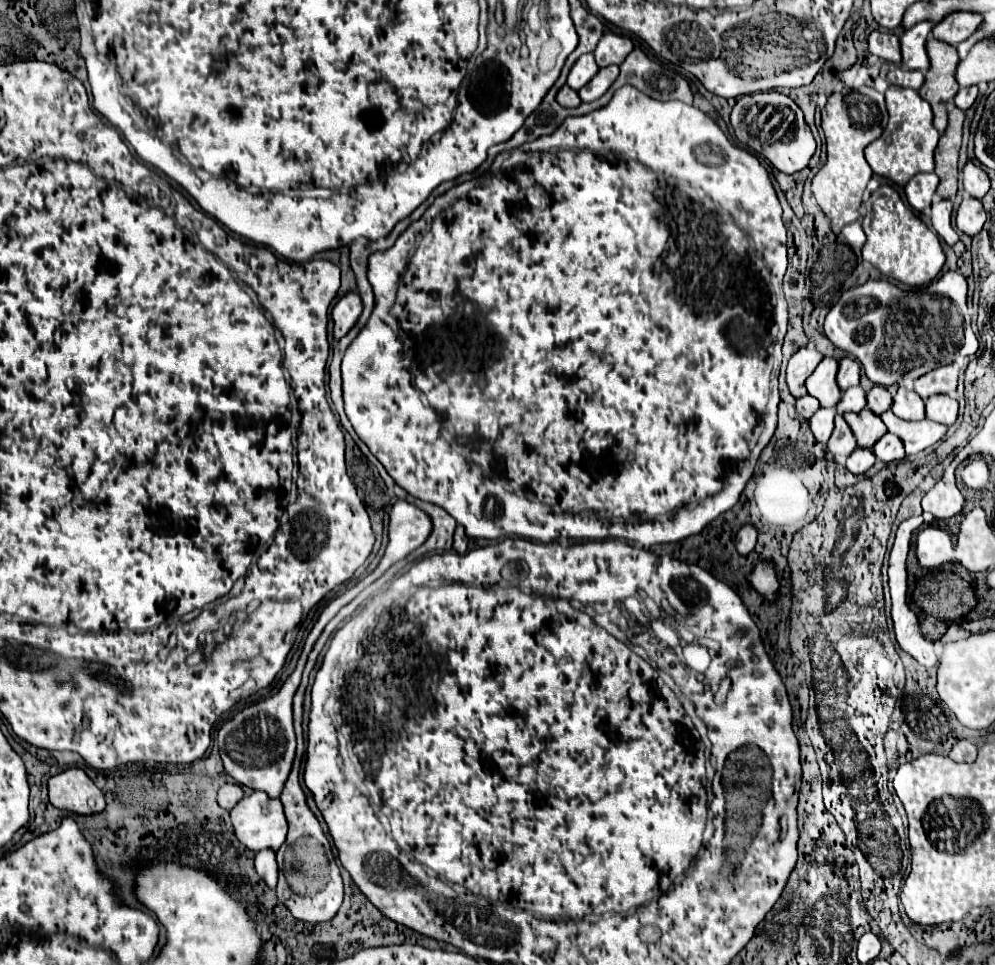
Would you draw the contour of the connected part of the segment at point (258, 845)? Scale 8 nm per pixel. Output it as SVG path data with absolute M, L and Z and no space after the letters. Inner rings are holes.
M255 791L247 797L243 797L231 811L231 823L233 823L233 833L239 839L241 845L245 845L249 851L259 853L261 849L273 849L277 851L287 835L287 821L283 815L283 807L279 799L267 799L267 795Z

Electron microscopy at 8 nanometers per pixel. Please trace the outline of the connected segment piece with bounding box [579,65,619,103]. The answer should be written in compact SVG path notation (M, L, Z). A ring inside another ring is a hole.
M611 65L611 67L601 69L585 87L579 89L581 101L587 103L587 101L599 99L599 97L613 85L613 81L617 79L617 75L619 75L619 67L617 67L617 65Z

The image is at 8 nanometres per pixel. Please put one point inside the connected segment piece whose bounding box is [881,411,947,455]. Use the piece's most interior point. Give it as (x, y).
(916, 435)

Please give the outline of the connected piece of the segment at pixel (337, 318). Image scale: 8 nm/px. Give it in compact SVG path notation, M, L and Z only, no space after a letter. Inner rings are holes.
M349 293L345 295L331 311L333 317L333 341L339 341L341 337L345 337L353 325L357 323L359 315L361 315L361 299L357 293Z

